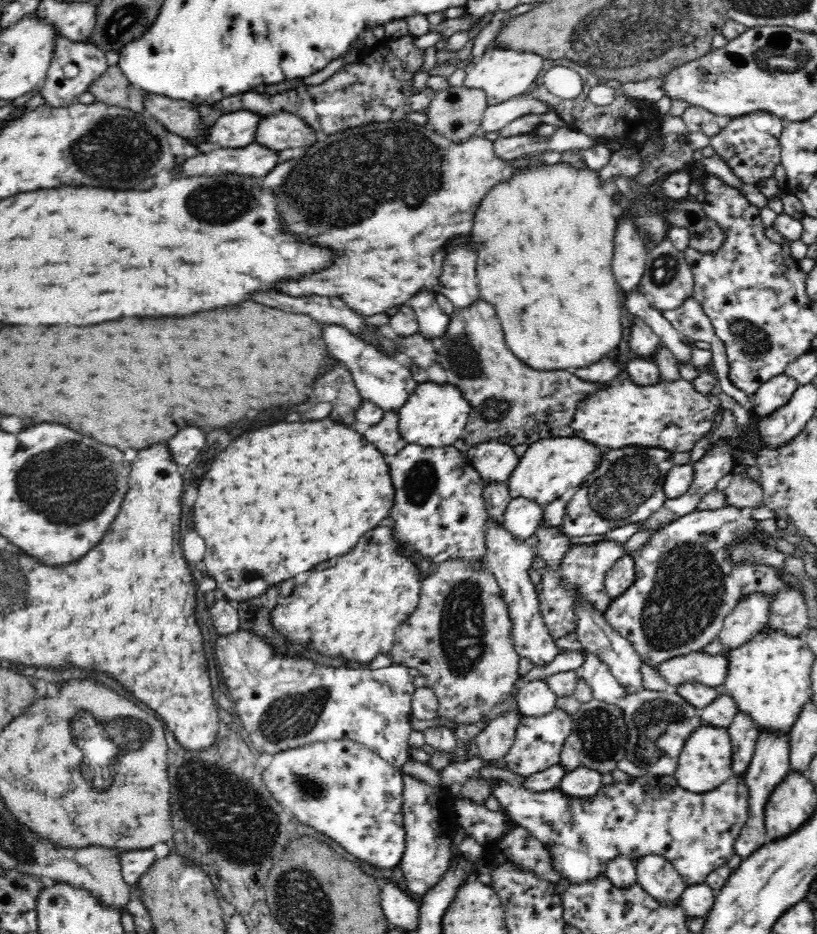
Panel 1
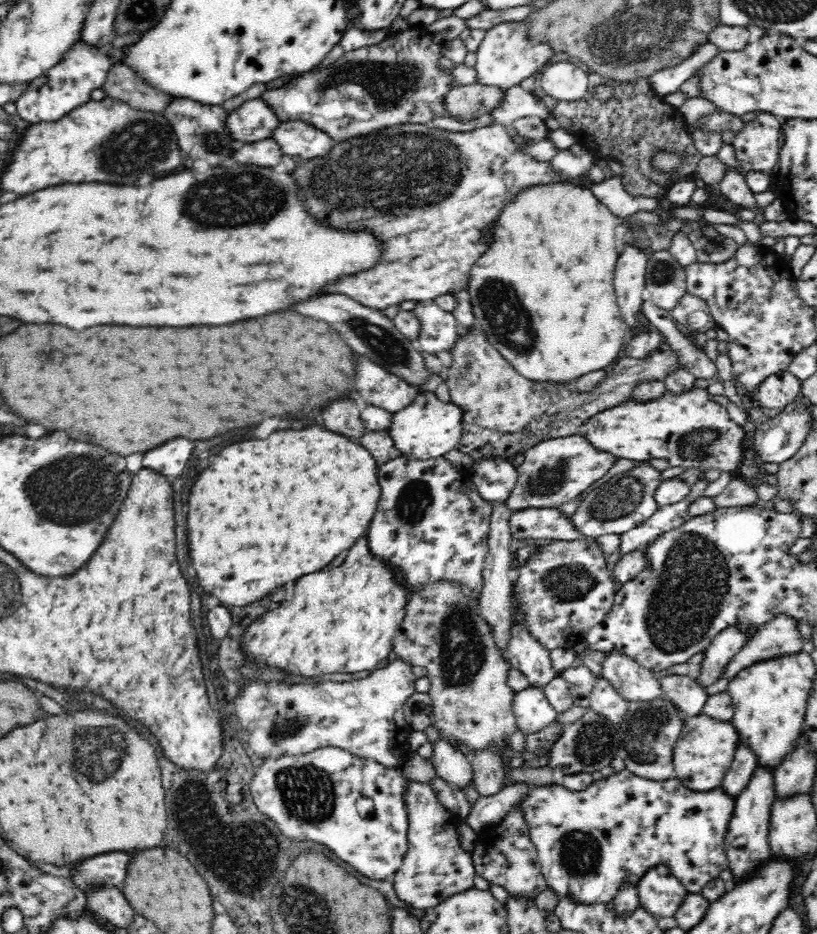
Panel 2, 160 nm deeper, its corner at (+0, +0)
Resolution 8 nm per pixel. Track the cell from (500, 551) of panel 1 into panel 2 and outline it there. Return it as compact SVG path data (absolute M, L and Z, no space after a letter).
M513 614L511 639L506 654L510 669L518 670L526 676L530 688L542 689L548 686L557 675L552 668L549 650L538 644L538 639L530 637L530 633L522 627L522 615Z

